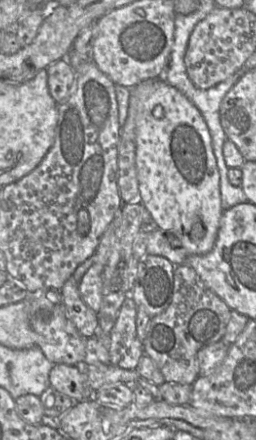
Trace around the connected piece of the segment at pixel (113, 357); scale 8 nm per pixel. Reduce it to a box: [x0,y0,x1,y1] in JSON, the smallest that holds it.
[110,295,144,370]

